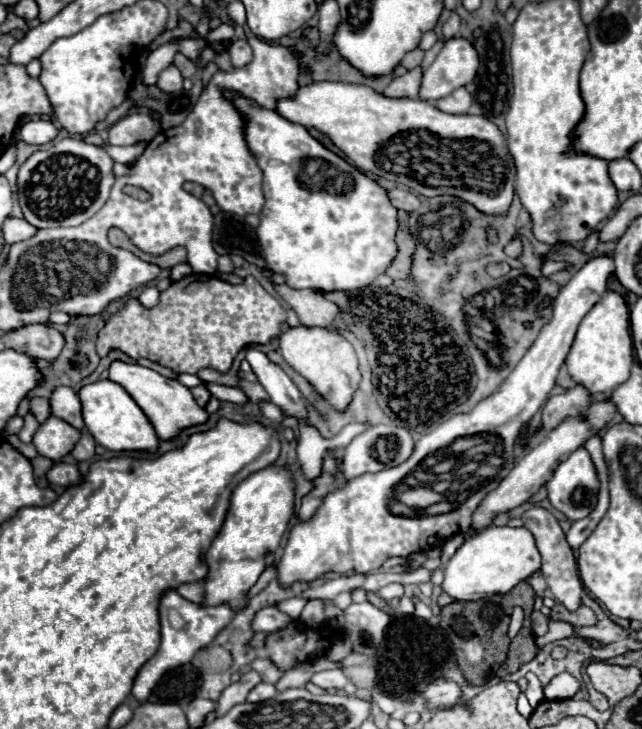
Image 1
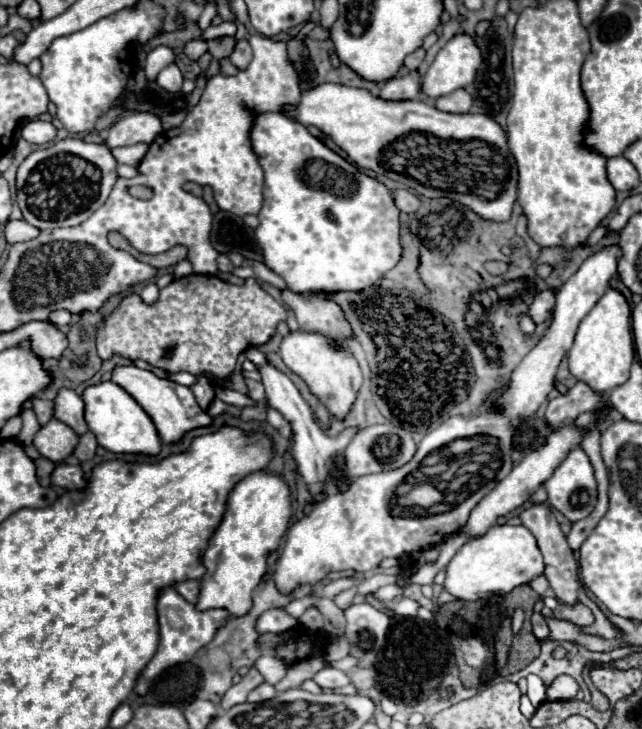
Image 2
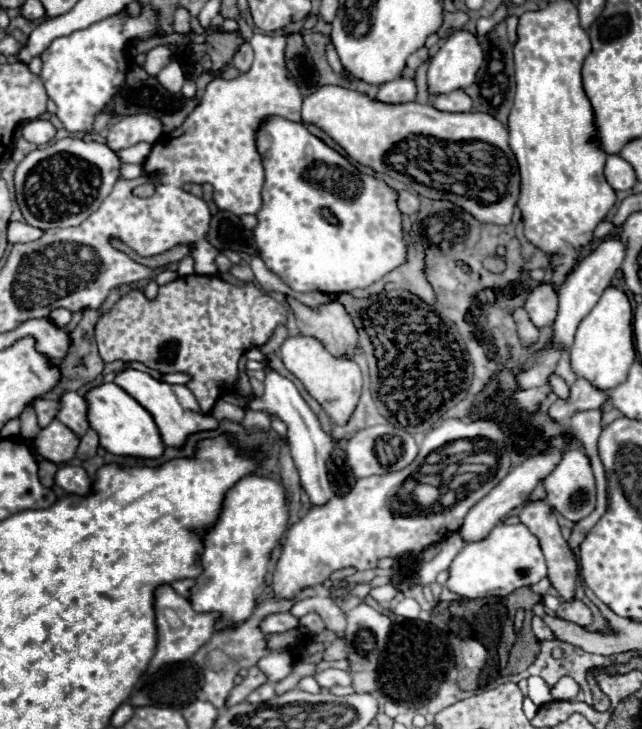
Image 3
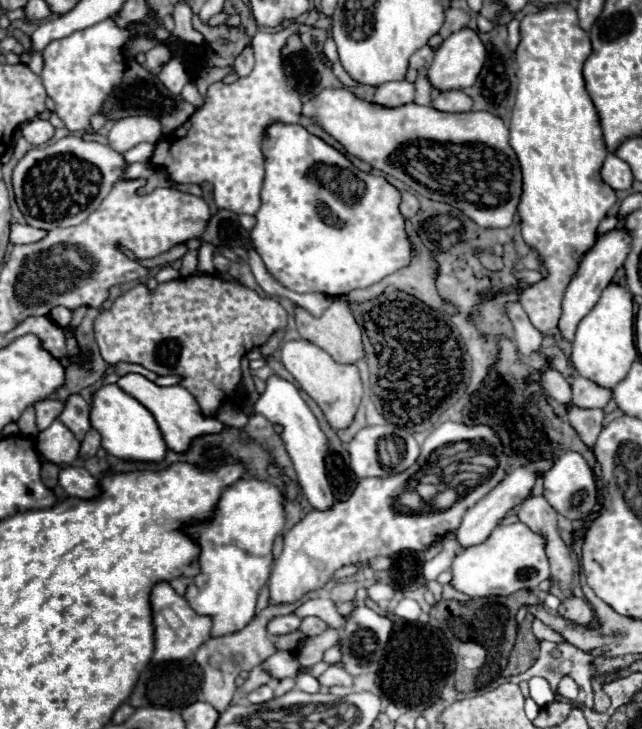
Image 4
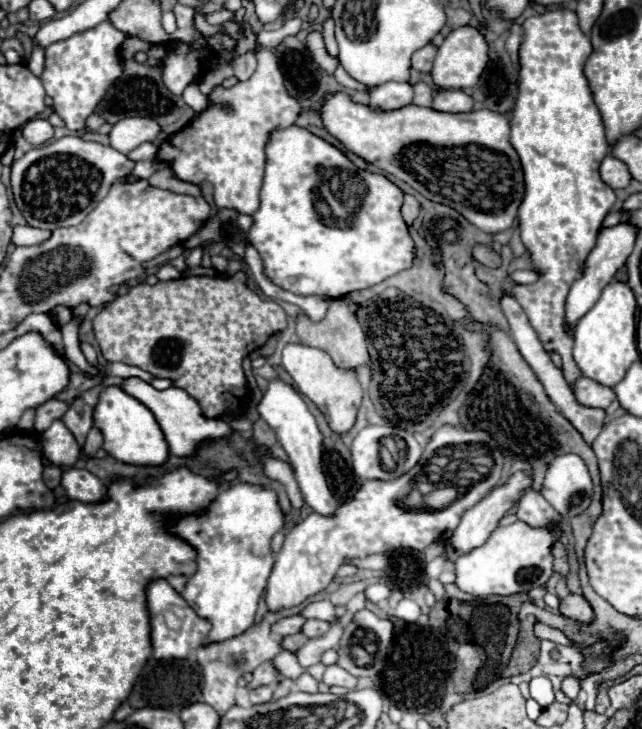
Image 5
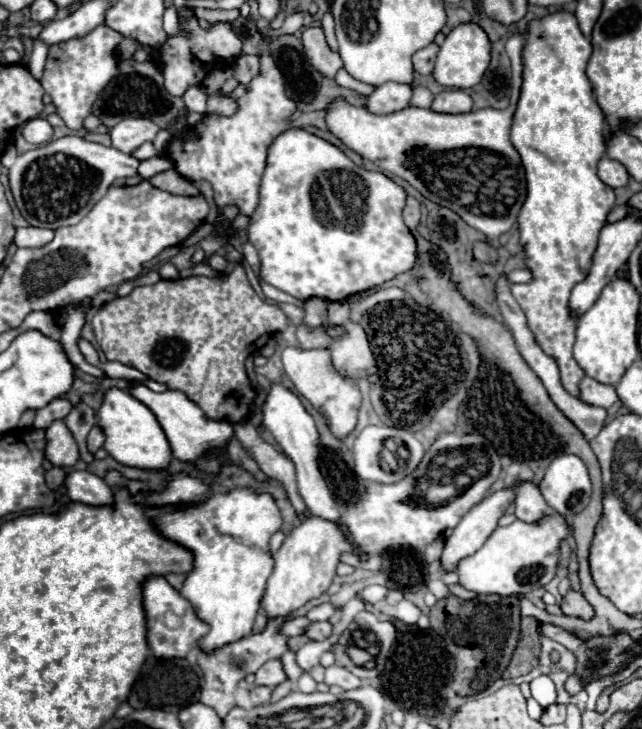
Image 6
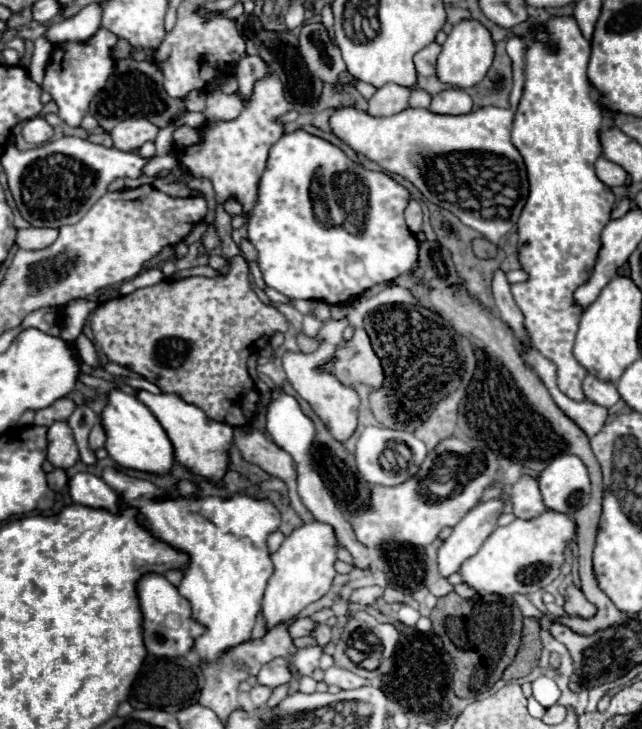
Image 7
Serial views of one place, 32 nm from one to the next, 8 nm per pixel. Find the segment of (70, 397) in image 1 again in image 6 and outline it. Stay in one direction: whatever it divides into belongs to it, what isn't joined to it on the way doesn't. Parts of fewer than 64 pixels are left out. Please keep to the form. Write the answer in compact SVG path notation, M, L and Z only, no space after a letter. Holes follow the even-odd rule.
M80 402L80 404L76 404L76 406L72 408L72 412L64 418L64 422L66 422L66 426L70 428L70 432L74 434L74 440L76 440L76 444L78 444L78 448L80 448L80 458L82 458L86 464L90 464L90 462L94 460L94 454L86 448L86 438L88 438L90 428L98 422L96 412L94 412L90 406L86 406L84 402Z

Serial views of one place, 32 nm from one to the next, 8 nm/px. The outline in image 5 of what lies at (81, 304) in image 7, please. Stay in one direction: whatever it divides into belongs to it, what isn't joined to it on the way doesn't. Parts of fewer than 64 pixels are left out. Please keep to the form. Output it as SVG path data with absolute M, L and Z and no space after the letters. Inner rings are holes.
M72 316L70 322L60 328L60 330L62 330L62 342L64 342L64 356L66 356L66 360L68 360L74 368L78 368L78 370L82 370L82 372L86 372L86 374L90 374L90 376L96 376L100 370L95 366L90 366L90 364L86 362L82 350L80 350L80 340L78 340L80 324L82 324L82 320L76 318L76 316Z

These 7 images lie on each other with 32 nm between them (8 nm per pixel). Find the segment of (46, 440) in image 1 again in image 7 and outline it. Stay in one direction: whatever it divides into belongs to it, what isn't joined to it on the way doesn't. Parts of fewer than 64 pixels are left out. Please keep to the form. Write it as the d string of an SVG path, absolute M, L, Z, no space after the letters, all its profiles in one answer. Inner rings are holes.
M56 422L48 428L48 460L54 468L72 468L78 462L78 448L72 428L66 422Z

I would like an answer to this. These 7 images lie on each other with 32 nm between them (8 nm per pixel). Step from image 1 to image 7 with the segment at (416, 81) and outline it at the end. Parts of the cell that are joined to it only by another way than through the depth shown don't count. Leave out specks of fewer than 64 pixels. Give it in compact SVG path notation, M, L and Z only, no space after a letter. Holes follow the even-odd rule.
M386 84L384 88L376 90L376 94L370 98L368 114L374 118L394 116L408 108L408 96L410 96L408 88L400 88L398 84Z

